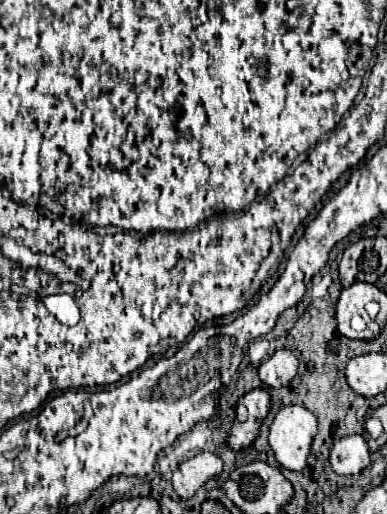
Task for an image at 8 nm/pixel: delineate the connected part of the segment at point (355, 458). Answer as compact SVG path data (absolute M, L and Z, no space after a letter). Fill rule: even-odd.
M353 434L353 436L343 436L335 440L329 452L329 462L331 462L331 468L341 476L361 472L371 462L369 446L365 438L361 434Z

